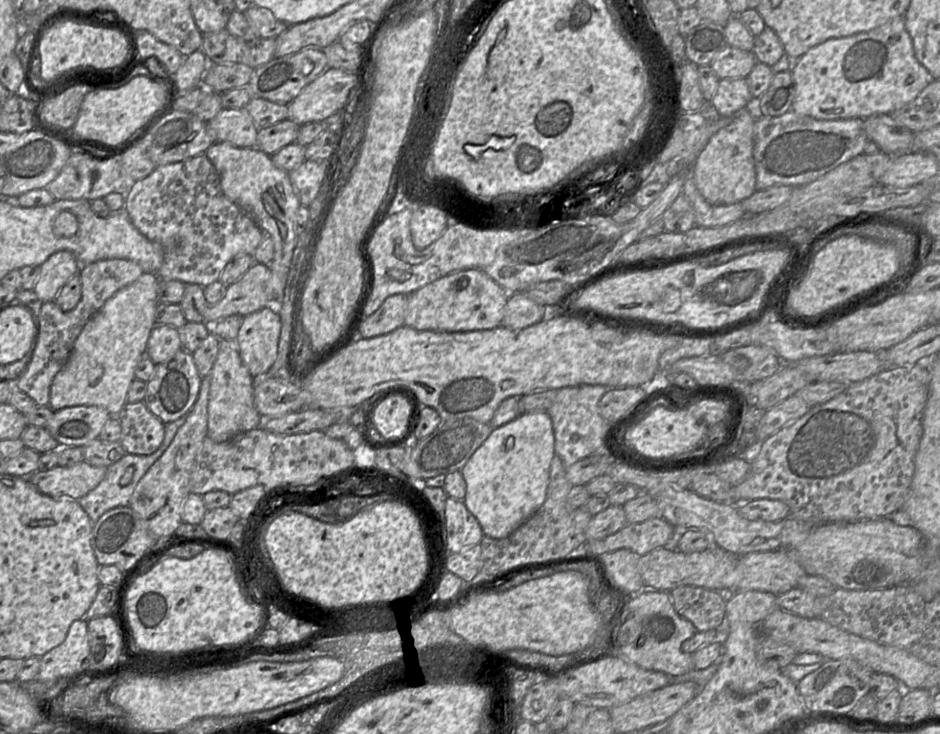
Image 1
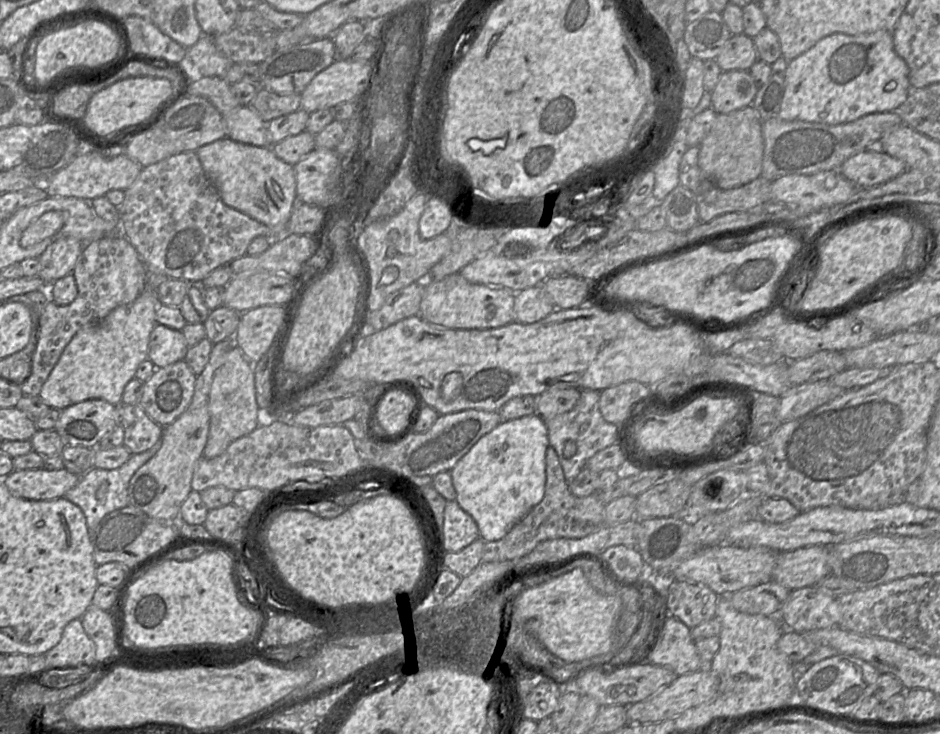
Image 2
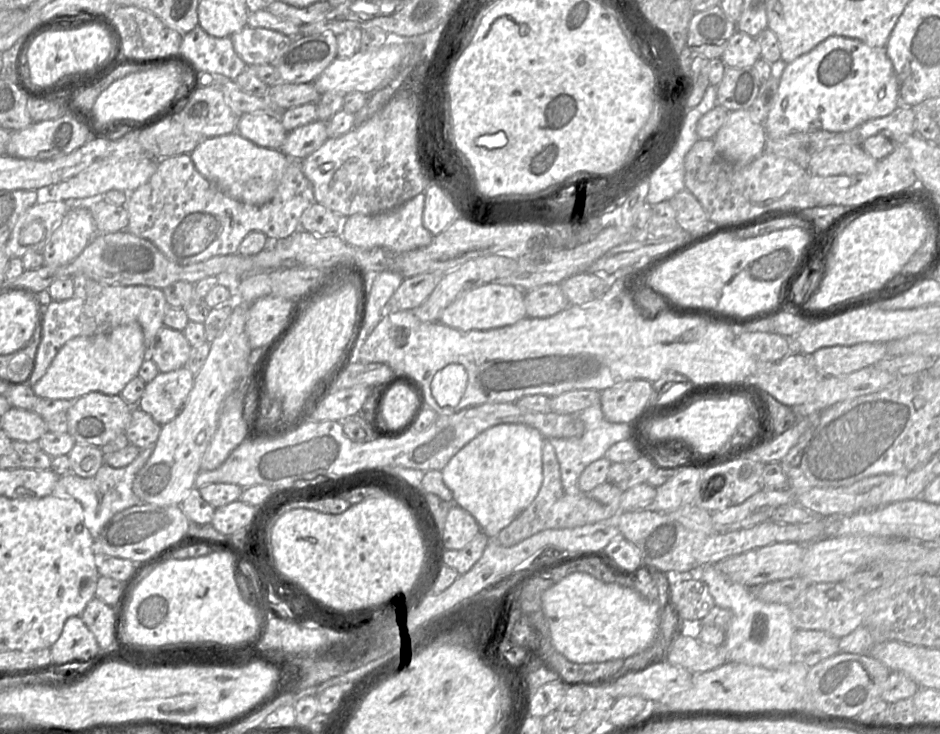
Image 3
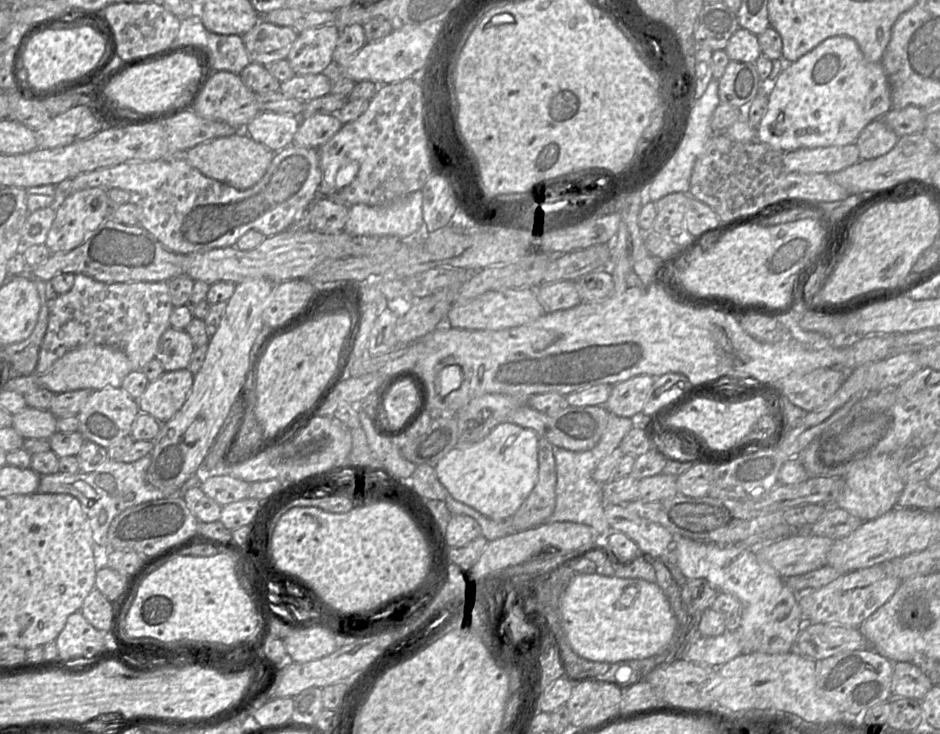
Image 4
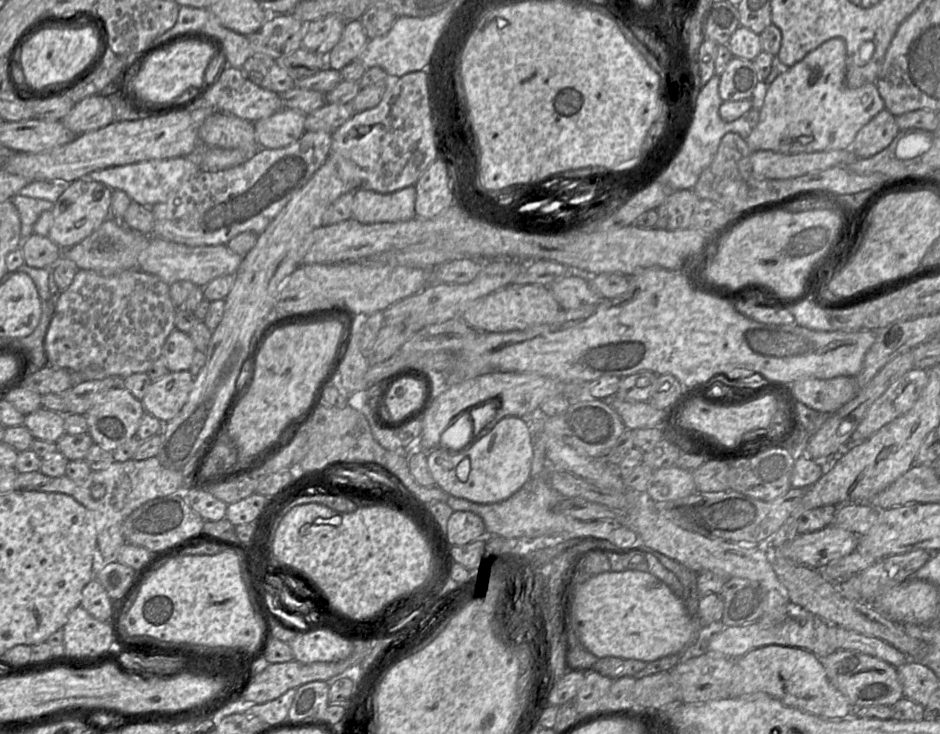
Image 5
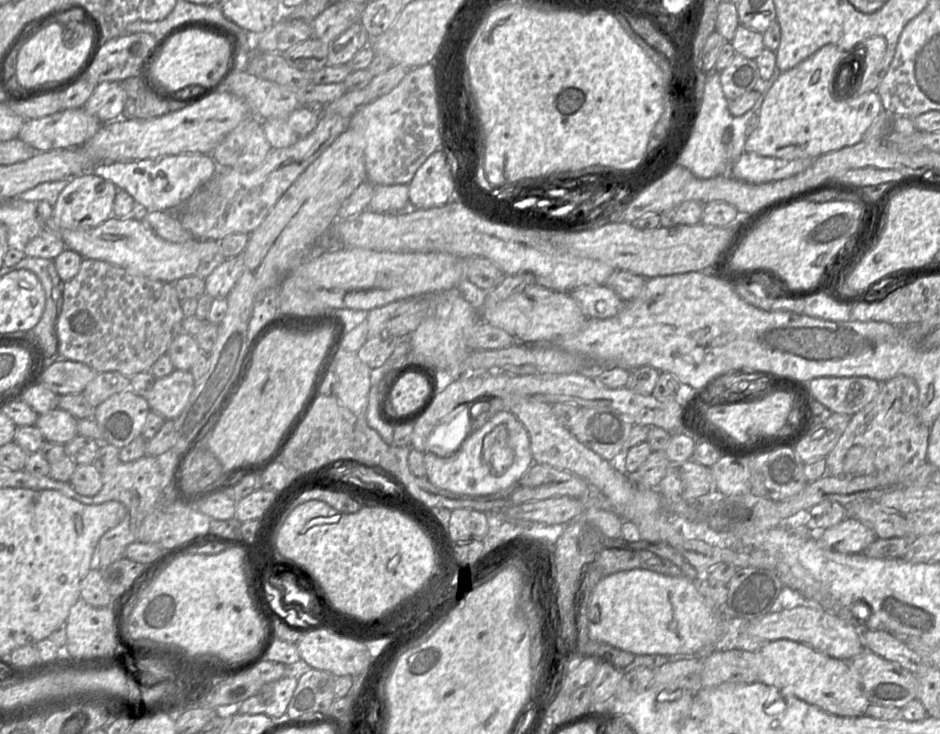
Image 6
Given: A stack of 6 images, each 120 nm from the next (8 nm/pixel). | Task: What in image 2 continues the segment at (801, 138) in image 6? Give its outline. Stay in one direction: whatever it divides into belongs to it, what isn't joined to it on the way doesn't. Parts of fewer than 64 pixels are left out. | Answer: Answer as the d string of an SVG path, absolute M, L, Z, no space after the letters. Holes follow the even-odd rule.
M887 30L860 35L835 33L822 38L808 51L788 62L784 83L779 118L827 125L852 122L871 113L896 111L907 99L911 89L909 67L896 53L892 31Z

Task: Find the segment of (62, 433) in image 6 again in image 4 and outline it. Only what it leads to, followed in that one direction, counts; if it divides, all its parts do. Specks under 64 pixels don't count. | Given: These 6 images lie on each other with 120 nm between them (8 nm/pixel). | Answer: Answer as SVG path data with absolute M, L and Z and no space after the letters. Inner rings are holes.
M26 406L13 415L12 427L23 438L48 439L57 432L57 420L49 410Z

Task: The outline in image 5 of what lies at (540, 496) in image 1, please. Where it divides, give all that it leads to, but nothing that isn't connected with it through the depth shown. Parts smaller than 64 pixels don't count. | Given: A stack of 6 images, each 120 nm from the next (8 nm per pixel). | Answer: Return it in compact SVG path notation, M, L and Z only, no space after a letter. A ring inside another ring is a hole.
M515 416L502 418L486 435L471 442L463 450L451 451L439 446L427 452L427 465L436 486L450 496L482 504L503 501L524 486L531 478L532 459L533 425L531 425L531 419Z

